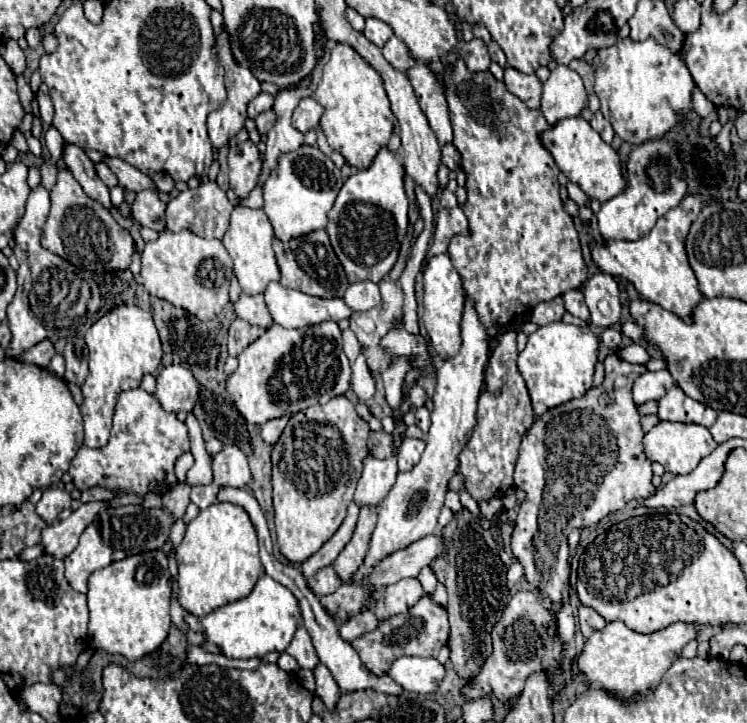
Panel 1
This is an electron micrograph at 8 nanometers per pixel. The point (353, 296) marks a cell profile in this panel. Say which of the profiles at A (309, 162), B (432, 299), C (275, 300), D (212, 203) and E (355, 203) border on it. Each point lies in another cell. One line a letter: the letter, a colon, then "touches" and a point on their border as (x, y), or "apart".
A: apart
B: apart
C: touches (347, 305)
D: apart
E: touches (363, 280)

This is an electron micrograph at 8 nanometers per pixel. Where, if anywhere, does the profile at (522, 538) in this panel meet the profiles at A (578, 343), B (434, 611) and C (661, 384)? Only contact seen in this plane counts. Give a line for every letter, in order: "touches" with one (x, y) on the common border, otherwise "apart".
A: touches (563, 403)
B: apart
C: touches (632, 387)

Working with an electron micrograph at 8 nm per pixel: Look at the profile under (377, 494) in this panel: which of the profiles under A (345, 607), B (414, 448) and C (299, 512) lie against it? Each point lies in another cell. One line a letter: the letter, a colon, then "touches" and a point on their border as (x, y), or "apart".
A: touches (390, 489)
B: touches (396, 463)
C: touches (362, 466)

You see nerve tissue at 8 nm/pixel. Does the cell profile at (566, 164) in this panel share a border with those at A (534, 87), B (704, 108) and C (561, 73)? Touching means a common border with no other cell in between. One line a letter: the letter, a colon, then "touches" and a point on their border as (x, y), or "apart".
A: apart
B: apart
C: touches (563, 118)

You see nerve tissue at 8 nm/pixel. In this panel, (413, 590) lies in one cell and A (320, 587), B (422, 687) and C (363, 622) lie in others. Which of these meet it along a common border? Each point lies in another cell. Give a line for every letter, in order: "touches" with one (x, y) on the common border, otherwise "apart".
A: apart
B: apart
C: touches (375, 615)

